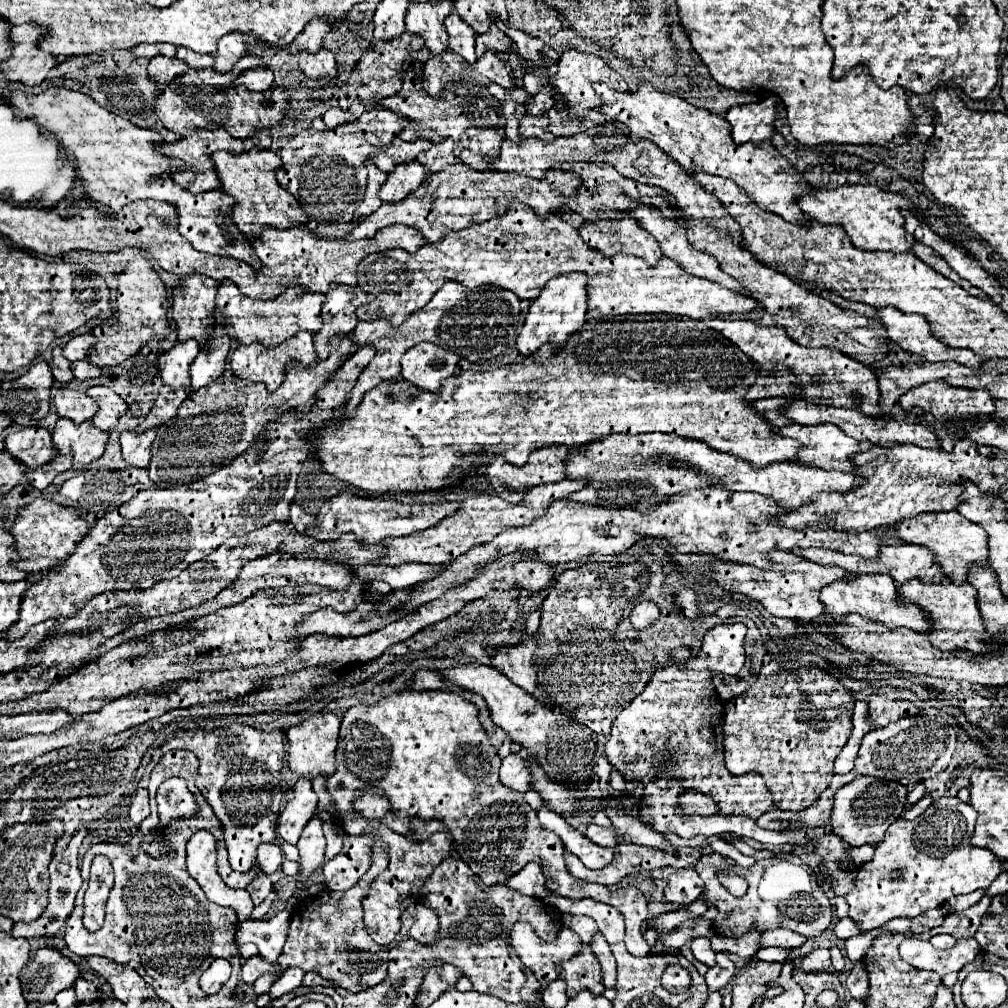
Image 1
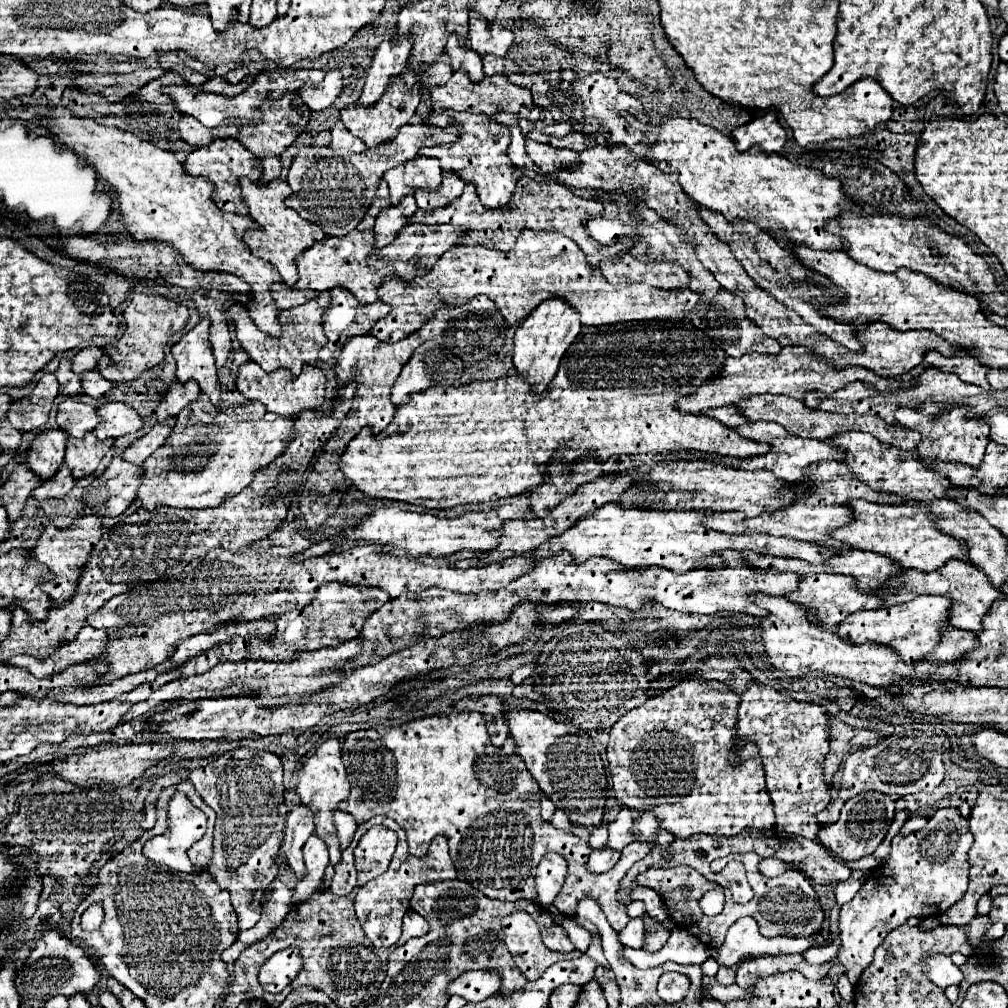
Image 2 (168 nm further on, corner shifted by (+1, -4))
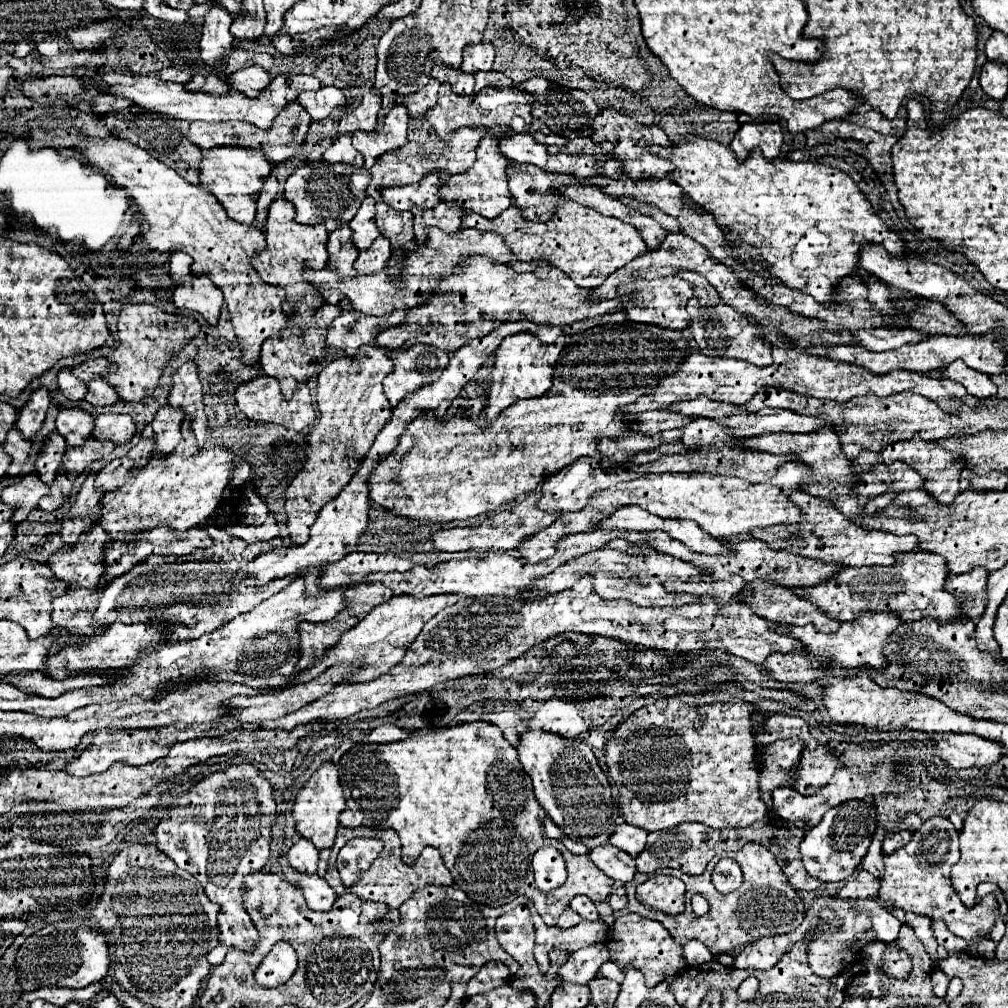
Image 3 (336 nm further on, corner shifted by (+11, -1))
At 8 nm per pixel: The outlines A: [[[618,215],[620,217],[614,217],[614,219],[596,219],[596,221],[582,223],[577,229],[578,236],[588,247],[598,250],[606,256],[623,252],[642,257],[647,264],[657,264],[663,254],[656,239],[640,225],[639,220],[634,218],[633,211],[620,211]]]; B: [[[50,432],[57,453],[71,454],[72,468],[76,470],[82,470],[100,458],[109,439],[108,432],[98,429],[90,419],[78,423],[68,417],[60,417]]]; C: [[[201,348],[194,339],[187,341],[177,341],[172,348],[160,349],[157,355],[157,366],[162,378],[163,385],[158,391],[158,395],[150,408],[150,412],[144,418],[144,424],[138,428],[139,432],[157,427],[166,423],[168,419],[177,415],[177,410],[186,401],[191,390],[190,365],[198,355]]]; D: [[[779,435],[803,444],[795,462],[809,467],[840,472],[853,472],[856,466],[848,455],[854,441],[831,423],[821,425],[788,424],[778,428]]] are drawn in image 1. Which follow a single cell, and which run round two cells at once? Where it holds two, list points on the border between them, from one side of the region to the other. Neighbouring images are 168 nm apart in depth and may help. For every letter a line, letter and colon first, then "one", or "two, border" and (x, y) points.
A: one
B: one
C: two, border (163, 384), (173, 388), (184, 387), (189, 391)
D: one

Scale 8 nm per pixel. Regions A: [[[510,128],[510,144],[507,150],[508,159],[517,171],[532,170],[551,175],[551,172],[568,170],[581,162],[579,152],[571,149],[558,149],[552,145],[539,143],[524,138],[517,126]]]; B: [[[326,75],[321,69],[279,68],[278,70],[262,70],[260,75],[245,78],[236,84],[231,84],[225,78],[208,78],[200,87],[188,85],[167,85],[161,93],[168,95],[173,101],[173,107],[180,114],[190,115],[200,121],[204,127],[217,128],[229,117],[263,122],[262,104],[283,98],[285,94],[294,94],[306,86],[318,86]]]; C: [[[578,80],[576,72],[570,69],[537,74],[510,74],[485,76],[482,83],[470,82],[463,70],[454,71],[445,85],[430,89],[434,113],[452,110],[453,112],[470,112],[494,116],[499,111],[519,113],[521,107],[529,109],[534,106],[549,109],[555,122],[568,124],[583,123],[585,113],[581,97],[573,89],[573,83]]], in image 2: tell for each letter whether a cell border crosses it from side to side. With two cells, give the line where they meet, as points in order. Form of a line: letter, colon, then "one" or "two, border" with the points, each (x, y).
A: two, border (526, 138), (526, 154), (538, 170)
B: two, border (252, 77), (250, 85), (239, 94), (233, 96), (207, 92), (199, 87)
C: two, border (508, 76), (507, 78), (511, 82), (519, 86), (525, 86), (531, 92), (534, 105)

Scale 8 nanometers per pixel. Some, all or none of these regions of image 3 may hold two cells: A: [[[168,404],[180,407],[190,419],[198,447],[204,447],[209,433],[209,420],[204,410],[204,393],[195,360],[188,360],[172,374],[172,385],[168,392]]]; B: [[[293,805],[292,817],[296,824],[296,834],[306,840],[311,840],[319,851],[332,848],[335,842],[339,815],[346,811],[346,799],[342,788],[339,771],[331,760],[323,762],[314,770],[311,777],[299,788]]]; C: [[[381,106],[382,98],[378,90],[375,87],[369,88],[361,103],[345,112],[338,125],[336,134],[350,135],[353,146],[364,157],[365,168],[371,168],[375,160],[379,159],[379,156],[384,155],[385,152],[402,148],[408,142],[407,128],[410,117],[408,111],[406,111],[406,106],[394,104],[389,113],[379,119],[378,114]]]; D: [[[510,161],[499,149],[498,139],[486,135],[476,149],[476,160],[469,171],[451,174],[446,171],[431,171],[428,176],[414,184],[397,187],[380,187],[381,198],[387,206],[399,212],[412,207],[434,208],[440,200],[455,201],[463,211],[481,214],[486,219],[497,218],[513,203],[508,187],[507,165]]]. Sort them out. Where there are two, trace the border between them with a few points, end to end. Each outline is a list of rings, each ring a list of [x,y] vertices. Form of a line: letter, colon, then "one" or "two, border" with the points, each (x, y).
A: one
B: one
C: two, border (379, 119), (378, 125), (374, 129), (354, 130), (350, 135)
D: two, border (437, 172), (439, 180), (437, 188), (442, 198)

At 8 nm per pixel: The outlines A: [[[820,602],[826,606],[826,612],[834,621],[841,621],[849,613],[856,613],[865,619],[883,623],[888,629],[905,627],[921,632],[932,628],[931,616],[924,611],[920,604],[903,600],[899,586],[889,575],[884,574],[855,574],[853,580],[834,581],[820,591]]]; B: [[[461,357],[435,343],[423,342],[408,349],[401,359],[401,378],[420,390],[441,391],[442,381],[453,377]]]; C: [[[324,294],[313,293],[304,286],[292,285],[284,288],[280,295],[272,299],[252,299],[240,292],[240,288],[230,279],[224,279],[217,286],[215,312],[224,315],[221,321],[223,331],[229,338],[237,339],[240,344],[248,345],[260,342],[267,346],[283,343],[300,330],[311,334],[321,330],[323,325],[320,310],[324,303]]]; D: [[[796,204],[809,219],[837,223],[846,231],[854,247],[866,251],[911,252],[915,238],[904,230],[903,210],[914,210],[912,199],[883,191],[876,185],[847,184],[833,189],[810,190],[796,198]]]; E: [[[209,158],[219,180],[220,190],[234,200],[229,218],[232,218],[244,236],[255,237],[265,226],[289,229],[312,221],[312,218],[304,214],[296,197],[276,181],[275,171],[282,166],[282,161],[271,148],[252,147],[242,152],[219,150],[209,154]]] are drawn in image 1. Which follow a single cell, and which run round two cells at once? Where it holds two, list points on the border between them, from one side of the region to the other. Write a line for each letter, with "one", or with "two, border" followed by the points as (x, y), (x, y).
A: one
B: one
C: one
D: one
E: one

